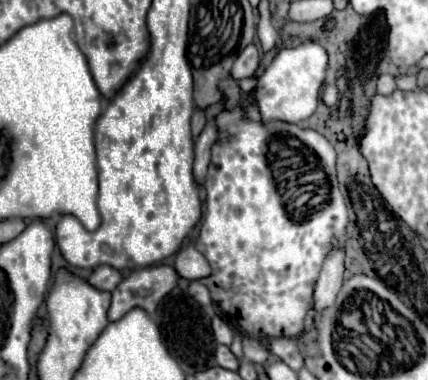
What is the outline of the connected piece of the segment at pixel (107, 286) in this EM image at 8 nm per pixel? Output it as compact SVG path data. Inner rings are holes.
M104 266L104 268L96 268L88 278L88 284L92 284L96 290L108 290L112 292L112 288L118 284L120 280L120 272L116 272L114 268L110 266Z

